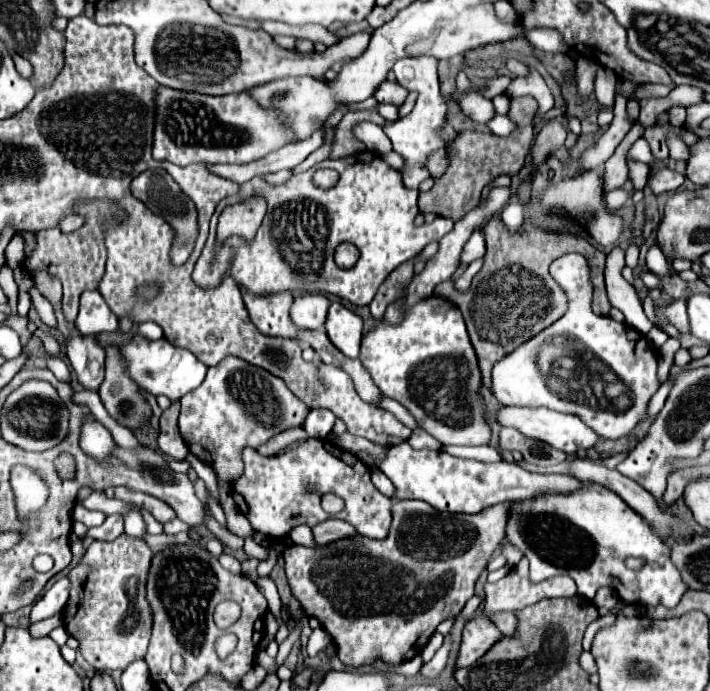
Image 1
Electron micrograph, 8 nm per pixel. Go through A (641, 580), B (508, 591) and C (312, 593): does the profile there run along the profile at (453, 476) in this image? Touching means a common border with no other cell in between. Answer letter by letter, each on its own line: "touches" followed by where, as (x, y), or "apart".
A: touches (547, 491)
B: apart
C: touches (449, 511)

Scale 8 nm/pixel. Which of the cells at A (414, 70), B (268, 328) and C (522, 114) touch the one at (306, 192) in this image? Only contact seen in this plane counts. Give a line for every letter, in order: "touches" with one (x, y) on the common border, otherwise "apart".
A: touches (407, 186)
B: touches (266, 293)
C: touches (446, 218)

